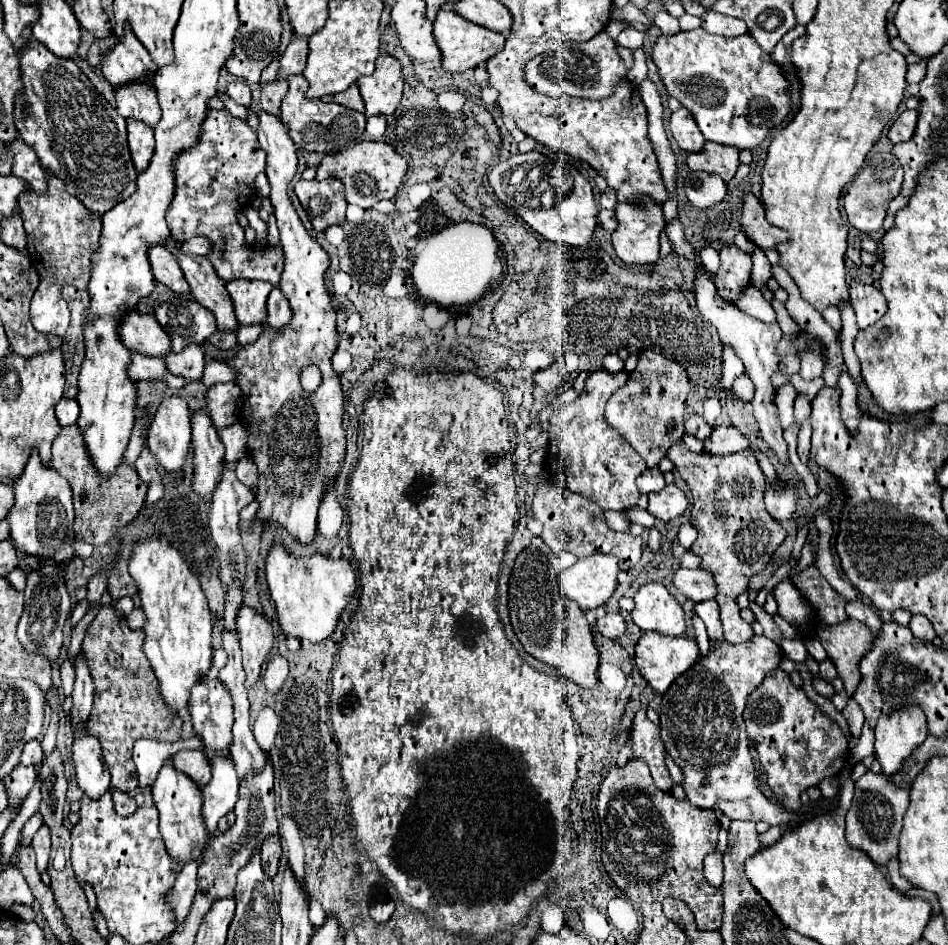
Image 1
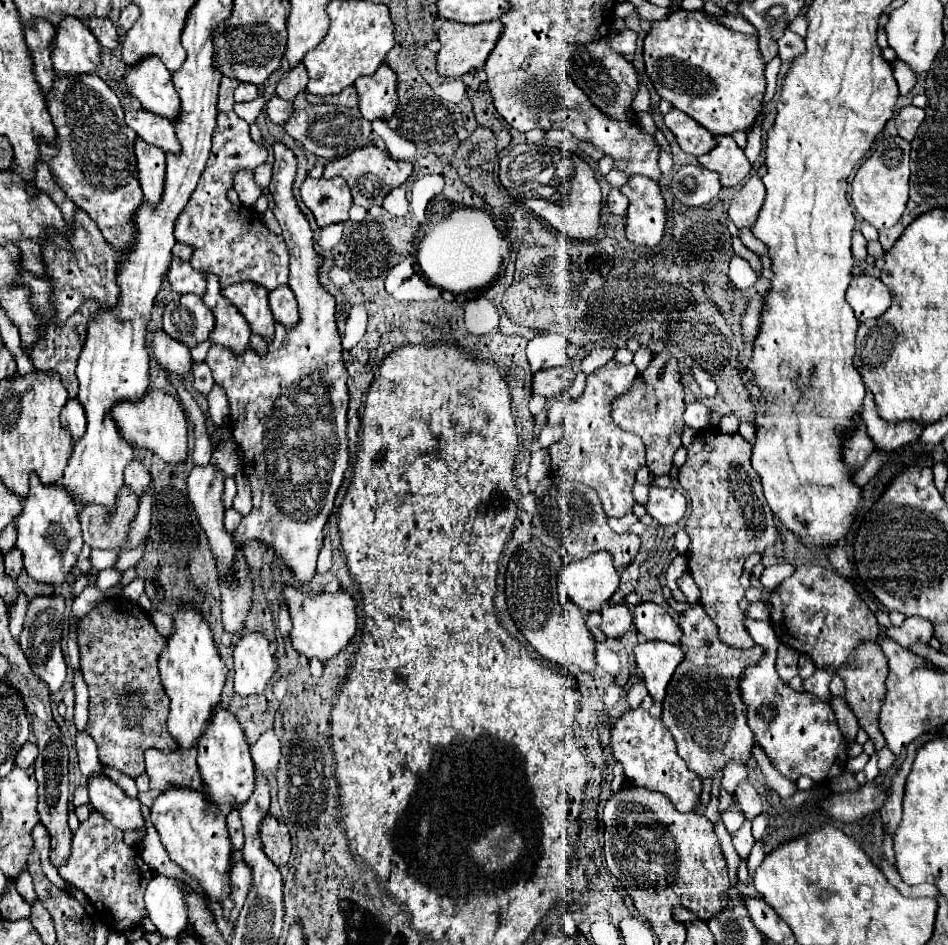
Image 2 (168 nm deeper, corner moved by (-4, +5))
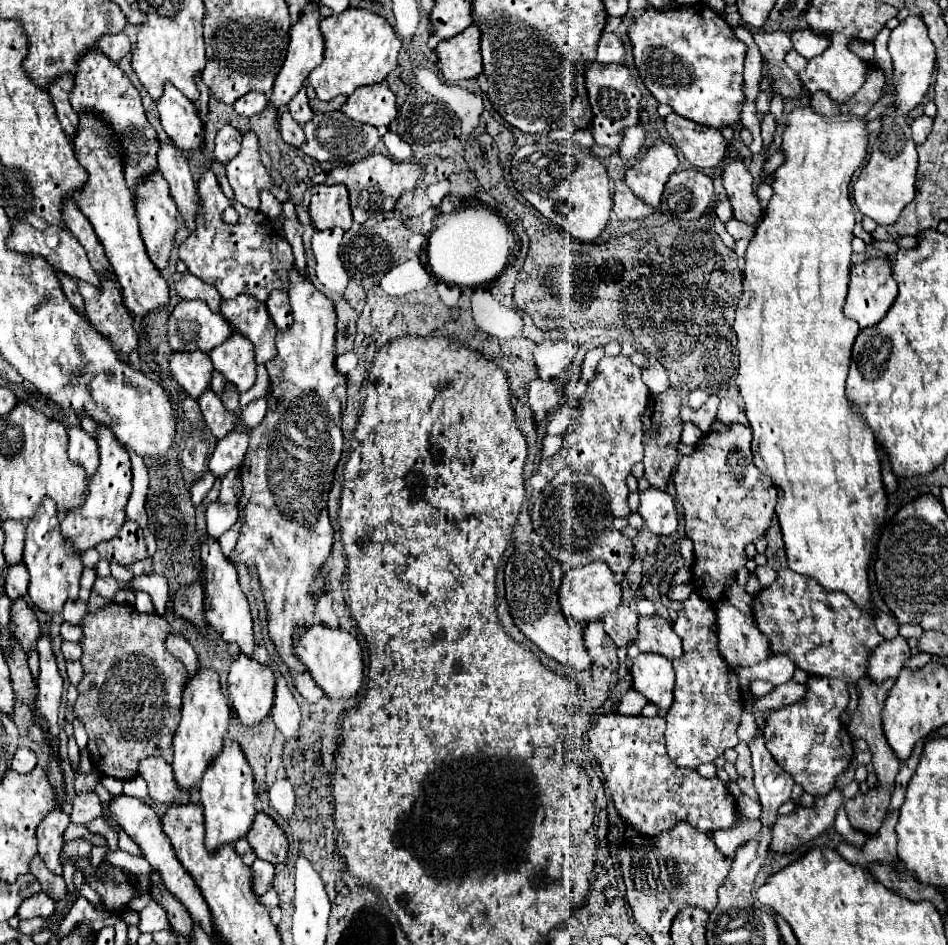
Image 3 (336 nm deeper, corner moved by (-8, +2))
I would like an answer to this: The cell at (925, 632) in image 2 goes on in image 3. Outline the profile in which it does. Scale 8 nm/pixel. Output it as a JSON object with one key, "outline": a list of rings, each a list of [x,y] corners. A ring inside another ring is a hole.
{"outline":[[[898,635],[876,647],[876,651],[870,657],[868,675],[876,681],[884,681],[886,677],[896,677],[908,659],[910,659],[910,645],[904,637]]]}

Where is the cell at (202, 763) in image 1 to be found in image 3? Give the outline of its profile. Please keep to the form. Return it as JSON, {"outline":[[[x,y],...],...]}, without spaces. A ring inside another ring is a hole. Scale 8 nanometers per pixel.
{"outline":[[[146,757],[140,763],[140,775],[146,779],[150,797],[158,803],[188,803],[190,791],[182,789],[172,773],[172,765],[158,757]]]}

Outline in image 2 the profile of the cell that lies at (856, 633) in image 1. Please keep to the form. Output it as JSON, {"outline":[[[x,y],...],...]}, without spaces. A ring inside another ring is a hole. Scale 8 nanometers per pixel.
{"outline":[[[864,642],[848,658],[848,662],[842,668],[838,668],[836,674],[842,676],[844,682],[846,682],[844,700],[846,700],[848,708],[854,712],[854,716],[858,718],[858,724],[870,736],[870,740],[874,742],[874,748],[878,752],[884,746],[884,738],[882,738],[882,732],[878,728],[878,712],[880,712],[880,704],[882,704],[882,698],[884,698],[884,692],[886,692],[884,680],[886,680],[886,674],[888,674],[888,662],[886,662],[886,656],[884,656],[882,648],[876,642]]]}

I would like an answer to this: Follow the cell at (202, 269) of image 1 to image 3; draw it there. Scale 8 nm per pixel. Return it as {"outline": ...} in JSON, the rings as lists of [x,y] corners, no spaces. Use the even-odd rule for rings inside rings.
{"outline":[[[236,329],[222,345],[210,351],[210,359],[214,367],[222,371],[226,381],[234,383],[240,393],[248,391],[254,385],[256,361],[252,343],[248,343],[248,339],[244,339],[244,335],[240,335]]]}

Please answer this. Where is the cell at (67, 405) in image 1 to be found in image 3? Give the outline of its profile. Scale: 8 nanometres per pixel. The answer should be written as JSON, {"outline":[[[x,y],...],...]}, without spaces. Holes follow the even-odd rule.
{"outline":[[[70,427],[68,435],[68,457],[80,463],[86,469],[86,473],[92,475],[92,471],[96,471],[98,467],[98,445],[94,437],[90,437],[82,427]]]}

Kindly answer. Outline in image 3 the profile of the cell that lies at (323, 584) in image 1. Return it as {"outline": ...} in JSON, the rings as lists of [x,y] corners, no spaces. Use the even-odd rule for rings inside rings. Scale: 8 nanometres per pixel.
{"outline":[[[304,625],[300,627],[300,635],[296,635],[294,643],[296,657],[306,665],[316,685],[324,689],[324,693],[332,699],[344,699],[356,695],[362,685],[362,647],[358,639],[346,629],[332,629],[328,625]]]}

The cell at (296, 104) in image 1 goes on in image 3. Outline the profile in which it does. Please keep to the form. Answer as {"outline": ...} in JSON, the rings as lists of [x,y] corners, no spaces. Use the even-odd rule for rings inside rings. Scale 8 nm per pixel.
{"outline":[[[342,111],[314,113],[314,117],[304,125],[304,135],[306,135],[306,141],[302,143],[300,149],[316,161],[330,161],[330,163],[334,161],[354,163],[358,159],[364,159],[366,155],[372,153],[374,145],[380,141],[376,127],[366,123],[356,123],[350,117],[342,115]]]}

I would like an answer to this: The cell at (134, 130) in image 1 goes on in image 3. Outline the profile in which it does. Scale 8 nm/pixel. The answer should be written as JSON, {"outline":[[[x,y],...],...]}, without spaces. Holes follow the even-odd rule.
{"outline":[[[156,169],[150,175],[146,175],[144,179],[140,179],[138,183],[138,191],[136,191],[136,211],[138,211],[138,219],[140,219],[140,233],[146,245],[146,251],[152,259],[152,263],[158,269],[164,269],[168,265],[168,257],[174,245],[174,233],[176,233],[176,215],[178,215],[178,207],[170,195],[170,187],[168,181],[164,179],[164,175]]]}

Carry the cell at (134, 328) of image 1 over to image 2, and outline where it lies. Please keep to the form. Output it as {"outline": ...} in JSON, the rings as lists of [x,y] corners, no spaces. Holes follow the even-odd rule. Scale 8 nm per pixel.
{"outline":[[[156,332],[152,348],[154,348],[154,356],[156,356],[158,364],[166,372],[176,374],[180,378],[190,376],[190,372],[192,372],[192,356],[190,356],[190,350],[184,344],[176,342],[166,332]]]}

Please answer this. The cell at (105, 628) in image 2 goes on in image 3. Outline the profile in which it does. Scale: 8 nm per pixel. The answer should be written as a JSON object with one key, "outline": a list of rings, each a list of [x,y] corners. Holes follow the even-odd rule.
{"outline":[[[108,603],[104,609],[100,609],[98,613],[90,613],[84,617],[82,621],[82,629],[84,629],[84,637],[80,641],[82,645],[82,667],[84,667],[84,677],[78,685],[78,701],[76,701],[76,713],[80,717],[80,721],[84,723],[86,727],[86,733],[88,733],[88,751],[90,751],[90,757],[96,765],[96,769],[102,773],[102,775],[110,775],[110,777],[116,777],[116,779],[122,779],[122,781],[128,781],[128,779],[134,779],[138,775],[138,765],[144,757],[162,757],[166,759],[168,763],[172,761],[172,735],[178,727],[178,721],[180,721],[180,695],[182,695],[182,689],[184,689],[184,679],[188,679],[188,671],[184,667],[184,663],[180,659],[176,659],[172,653],[168,653],[168,649],[164,647],[164,639],[166,635],[172,631],[168,621],[164,617],[158,617],[154,613],[140,613],[136,611],[136,607],[132,605],[126,605],[126,603]]]}

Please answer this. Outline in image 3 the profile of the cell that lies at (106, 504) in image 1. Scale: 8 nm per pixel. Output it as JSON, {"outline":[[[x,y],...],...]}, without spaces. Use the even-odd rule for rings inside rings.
{"outline":[[[126,519],[120,533],[110,541],[96,545],[96,551],[100,553],[102,559],[118,565],[128,565],[128,563],[146,559],[144,533],[132,519]]]}

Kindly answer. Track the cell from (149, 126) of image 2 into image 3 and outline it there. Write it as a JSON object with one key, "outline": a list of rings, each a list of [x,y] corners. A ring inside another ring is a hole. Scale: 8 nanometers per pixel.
{"outline":[[[160,141],[160,149],[156,157],[158,157],[158,169],[168,179],[168,185],[172,189],[176,207],[184,215],[186,227],[192,231],[192,219],[196,213],[198,193],[196,193],[192,175],[188,171],[188,157],[172,141]]]}

